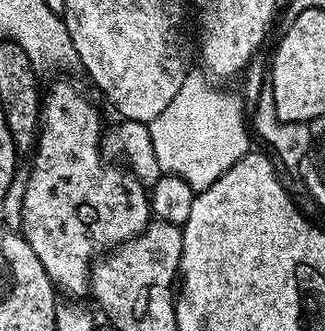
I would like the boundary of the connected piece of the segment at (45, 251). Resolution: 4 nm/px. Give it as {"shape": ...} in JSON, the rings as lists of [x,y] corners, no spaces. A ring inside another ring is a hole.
{"shape":[[[57,79],[50,87],[48,84],[43,95],[41,133],[35,148],[37,168],[25,191],[25,225],[21,231],[31,249],[35,249],[39,265],[47,269],[54,288],[61,293],[66,291],[69,297],[81,297],[77,295],[90,290],[91,268],[99,253],[135,238],[151,222],[149,191],[130,170],[107,161],[102,152],[102,138],[101,115],[96,105],[69,79]]]}

